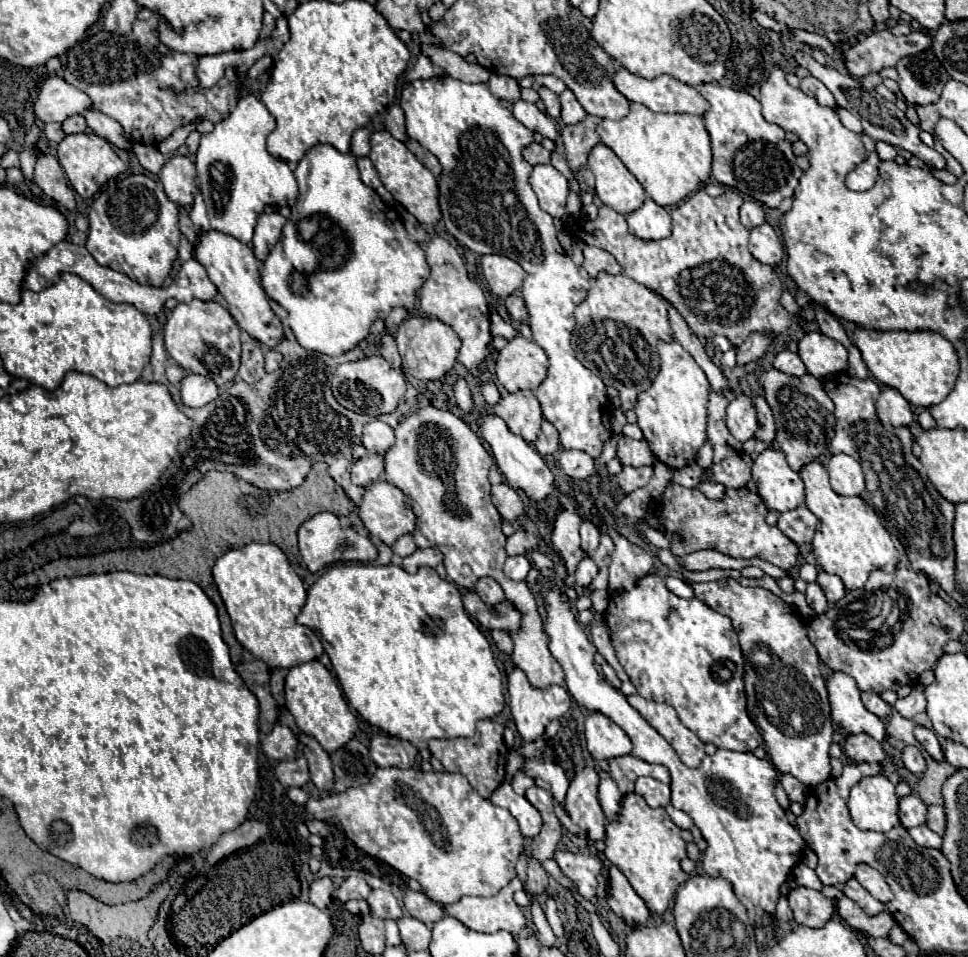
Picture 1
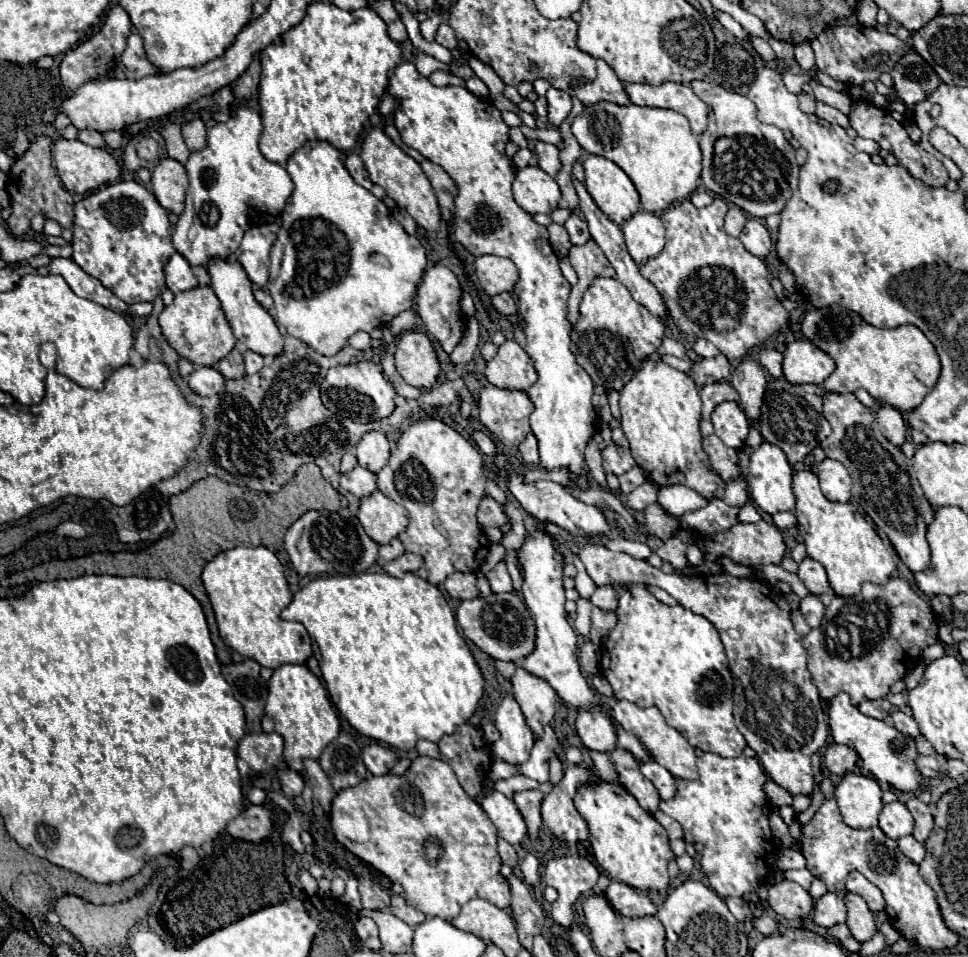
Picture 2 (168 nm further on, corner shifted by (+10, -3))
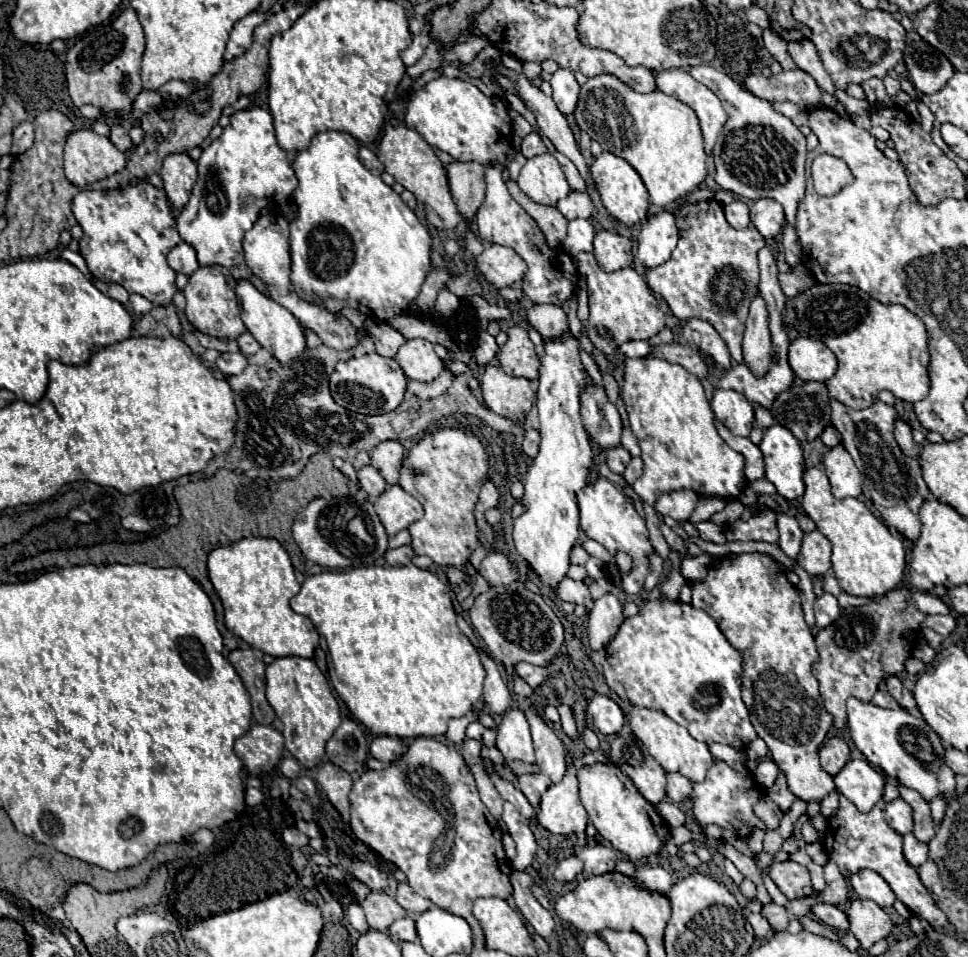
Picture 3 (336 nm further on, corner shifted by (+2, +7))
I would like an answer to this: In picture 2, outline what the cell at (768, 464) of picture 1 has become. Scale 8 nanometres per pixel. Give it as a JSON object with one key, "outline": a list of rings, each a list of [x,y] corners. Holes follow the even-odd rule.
{"outline":[[[763,442],[751,452],[747,468],[747,484],[753,502],[767,514],[777,514],[795,508],[791,492],[791,464],[781,448]]]}

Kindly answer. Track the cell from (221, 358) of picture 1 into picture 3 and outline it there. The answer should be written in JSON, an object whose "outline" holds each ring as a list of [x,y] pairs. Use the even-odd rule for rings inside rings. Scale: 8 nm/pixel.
{"outline":[[[223,266],[197,268],[195,274],[189,278],[187,288],[183,290],[187,298],[185,316],[191,322],[191,326],[215,338],[229,338],[229,340],[239,338],[239,334],[243,334],[247,328],[239,316],[239,302],[235,298],[235,286],[237,286],[237,280]]]}

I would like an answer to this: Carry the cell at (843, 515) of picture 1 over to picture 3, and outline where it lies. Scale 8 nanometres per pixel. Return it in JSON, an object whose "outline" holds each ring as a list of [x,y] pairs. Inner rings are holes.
{"outline":[[[809,468],[805,470],[805,494],[801,498],[801,508],[817,524],[817,530],[823,532],[831,544],[831,564],[835,578],[843,592],[851,596],[883,596],[885,592],[897,588],[905,572],[905,546],[895,538],[889,528],[873,516],[873,512],[857,498],[837,500],[831,494],[831,486],[823,470]]]}

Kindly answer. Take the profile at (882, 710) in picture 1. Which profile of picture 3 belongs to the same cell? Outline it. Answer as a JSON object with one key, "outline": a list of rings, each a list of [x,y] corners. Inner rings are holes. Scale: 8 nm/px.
{"outline":[[[879,690],[873,700],[871,700],[875,706],[881,706],[881,708],[899,708],[897,700],[887,692],[887,690]]]}

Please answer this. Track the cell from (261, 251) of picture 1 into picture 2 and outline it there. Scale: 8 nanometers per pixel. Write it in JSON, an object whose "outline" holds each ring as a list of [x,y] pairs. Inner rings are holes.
{"outline":[[[261,224],[253,226],[245,232],[241,246],[237,248],[235,256],[245,268],[251,282],[265,286],[269,276],[269,250],[275,242],[279,232],[277,224]]]}

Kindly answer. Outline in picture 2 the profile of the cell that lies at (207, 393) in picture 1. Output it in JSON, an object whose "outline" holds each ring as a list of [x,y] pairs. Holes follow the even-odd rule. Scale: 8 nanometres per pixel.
{"outline":[[[195,368],[189,374],[187,384],[197,396],[215,396],[223,390],[225,380],[215,368]]]}

